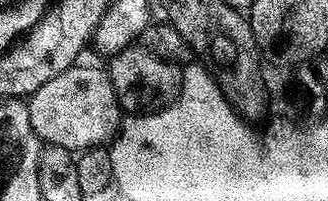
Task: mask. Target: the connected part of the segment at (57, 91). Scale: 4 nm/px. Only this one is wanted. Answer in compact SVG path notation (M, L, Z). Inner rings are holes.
M75 63L60 71L56 79L48 79L28 98L30 122L39 142L81 151L102 147L117 134L120 128L118 96L105 68Z

